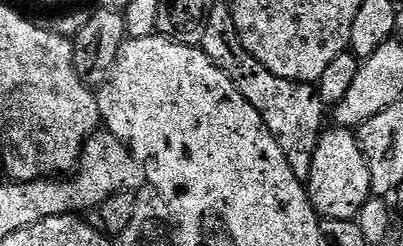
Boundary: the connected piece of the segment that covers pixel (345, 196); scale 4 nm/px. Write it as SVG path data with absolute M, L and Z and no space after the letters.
M332 126L321 132L316 153L312 155L312 171L306 180L308 198L317 216L325 221L356 220L362 206L372 196L370 168L355 131Z

